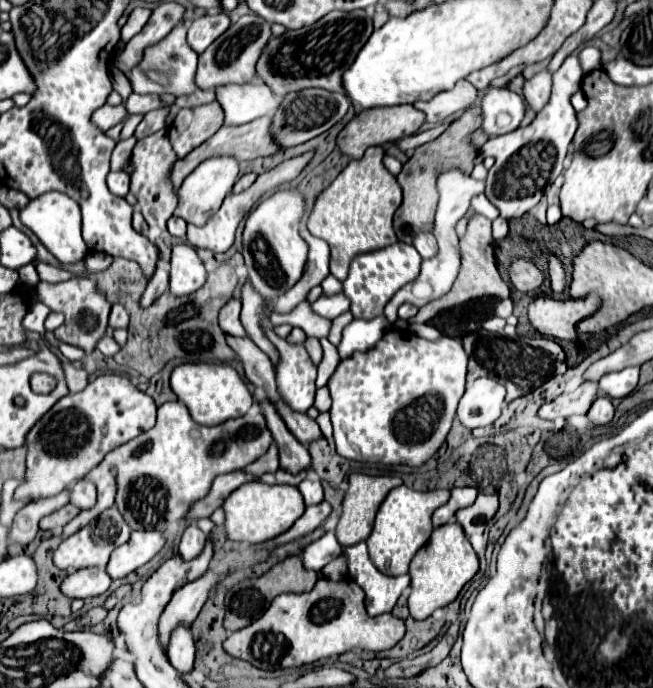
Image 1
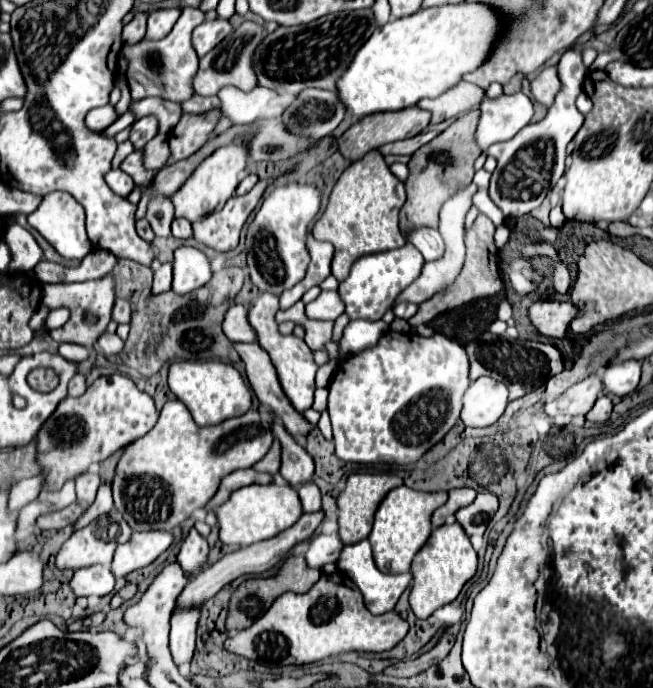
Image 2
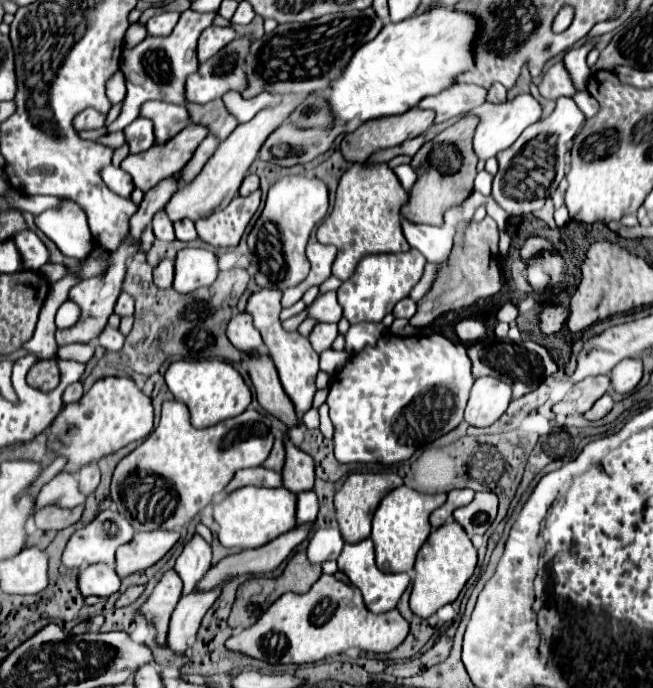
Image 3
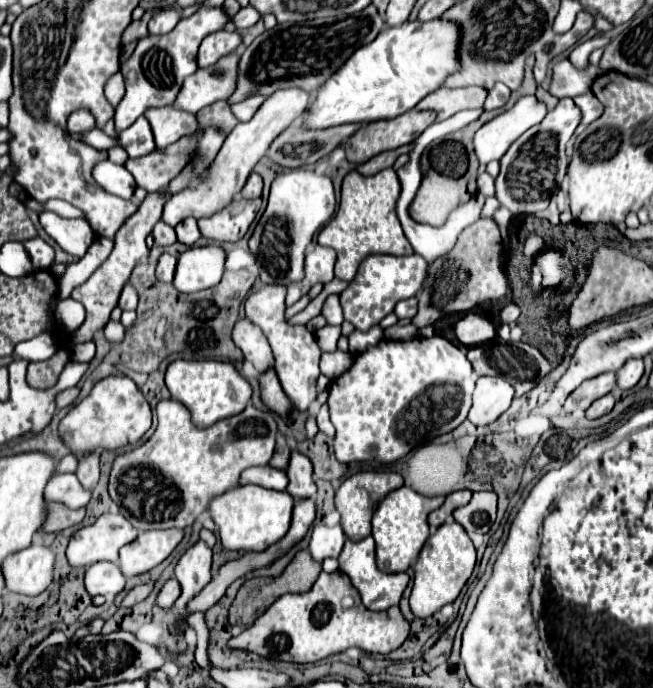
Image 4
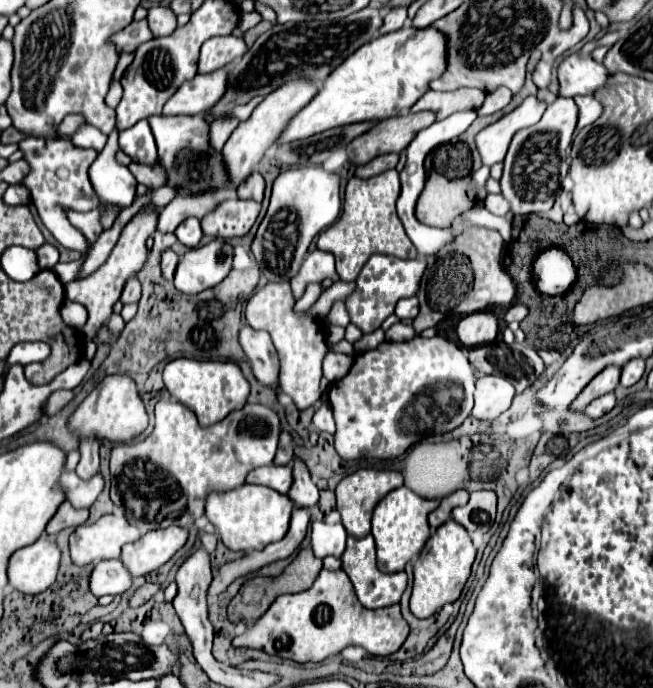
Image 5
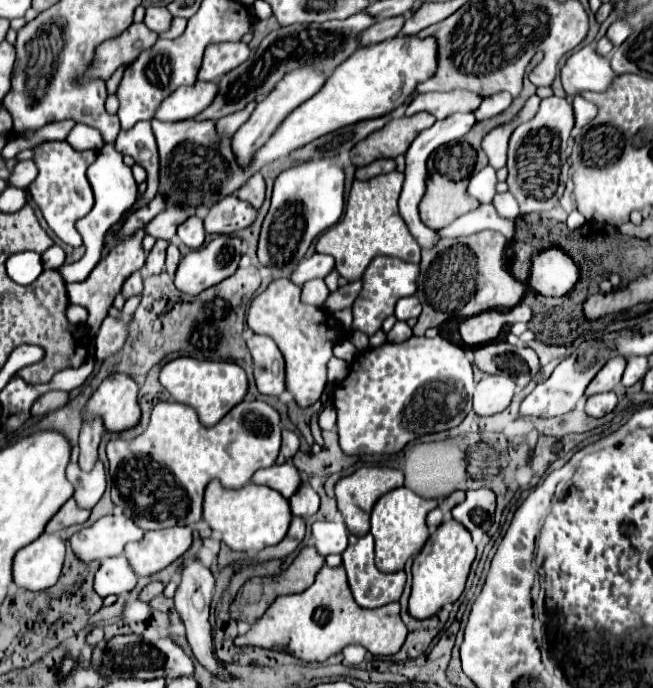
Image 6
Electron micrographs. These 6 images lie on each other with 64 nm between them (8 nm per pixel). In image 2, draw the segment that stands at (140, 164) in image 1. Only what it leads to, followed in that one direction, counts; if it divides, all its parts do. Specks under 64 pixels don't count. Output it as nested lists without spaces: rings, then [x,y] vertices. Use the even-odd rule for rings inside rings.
[[[164,134],[154,136],[144,148],[144,164],[146,164],[146,168],[152,168],[152,170],[162,168],[166,164],[166,160],[168,160],[168,152],[170,152],[168,150],[168,136],[164,136]],[[154,198],[150,202],[146,220],[150,222],[156,236],[164,236],[164,238],[172,236],[172,232],[170,232],[172,218],[174,218],[174,206],[172,206],[170,198]]]

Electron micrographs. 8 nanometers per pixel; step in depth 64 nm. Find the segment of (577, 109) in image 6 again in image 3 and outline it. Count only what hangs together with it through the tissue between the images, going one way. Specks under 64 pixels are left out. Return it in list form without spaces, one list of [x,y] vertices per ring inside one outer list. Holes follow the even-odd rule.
[[[588,90],[578,92],[578,94],[574,96],[574,102],[576,102],[576,104],[578,104],[578,108],[584,112],[584,116],[586,116],[586,118],[592,118],[592,116],[600,110],[598,102],[588,94]]]

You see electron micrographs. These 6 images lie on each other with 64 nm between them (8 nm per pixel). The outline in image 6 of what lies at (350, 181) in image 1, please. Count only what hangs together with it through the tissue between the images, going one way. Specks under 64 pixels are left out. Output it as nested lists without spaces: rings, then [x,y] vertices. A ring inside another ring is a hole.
[[[390,172],[376,176],[368,182],[354,180],[344,216],[328,228],[316,242],[316,252],[330,254],[336,260],[336,270],[342,278],[354,282],[360,280],[366,266],[376,256],[394,256],[404,262],[418,264],[420,262],[420,246],[416,246],[416,238],[408,234],[408,226],[398,212],[398,198],[404,184],[404,174]]]

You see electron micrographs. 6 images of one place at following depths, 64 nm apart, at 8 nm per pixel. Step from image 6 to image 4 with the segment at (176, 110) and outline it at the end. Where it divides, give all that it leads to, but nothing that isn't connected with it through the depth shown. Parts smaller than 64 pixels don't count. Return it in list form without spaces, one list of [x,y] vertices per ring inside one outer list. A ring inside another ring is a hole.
[[[234,52],[210,68],[196,70],[196,74],[184,80],[172,108],[196,114],[204,106],[210,106],[218,100],[228,100],[236,88],[236,66],[238,54]]]

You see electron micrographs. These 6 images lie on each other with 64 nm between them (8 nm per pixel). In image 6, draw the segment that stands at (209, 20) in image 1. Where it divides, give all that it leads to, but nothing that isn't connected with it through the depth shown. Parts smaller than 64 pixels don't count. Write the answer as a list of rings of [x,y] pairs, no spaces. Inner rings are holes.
[[[222,42],[206,48],[202,68],[198,72],[200,82],[216,82],[224,74],[232,72],[244,60],[248,60],[250,48],[244,42]]]

